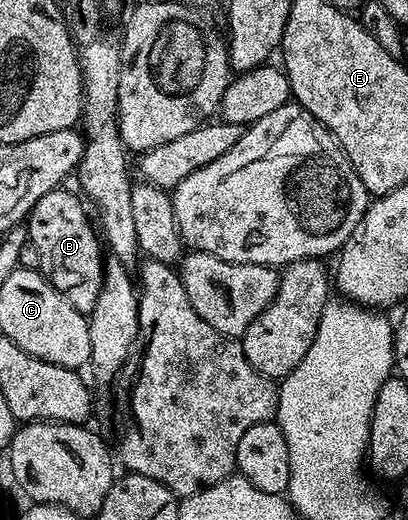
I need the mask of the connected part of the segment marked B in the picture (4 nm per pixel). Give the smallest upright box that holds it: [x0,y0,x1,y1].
[26,187,106,314]

